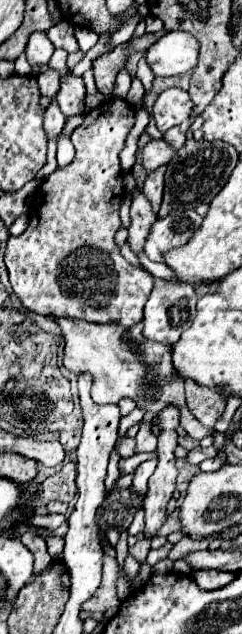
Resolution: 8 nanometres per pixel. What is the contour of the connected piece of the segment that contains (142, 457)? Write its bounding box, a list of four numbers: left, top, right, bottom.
[118,450,157,474]

